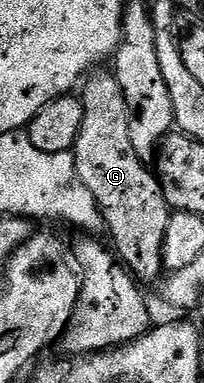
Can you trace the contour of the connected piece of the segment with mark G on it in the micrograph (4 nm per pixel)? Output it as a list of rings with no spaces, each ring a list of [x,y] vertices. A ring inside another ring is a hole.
[[[92,71],[81,84],[83,121],[81,134],[77,134],[77,142],[73,149],[77,162],[77,174],[93,194],[99,213],[105,218],[107,232],[112,240],[110,243],[118,259],[136,281],[155,280],[159,275],[162,277],[165,272],[163,243],[172,209],[167,207],[167,199],[163,196],[163,187],[159,185],[158,175],[152,169],[150,172],[147,169],[148,165],[137,154],[137,150],[133,150],[133,142],[129,139],[129,110],[125,102],[125,94],[121,94],[121,86],[117,82],[114,71],[103,71]]]

